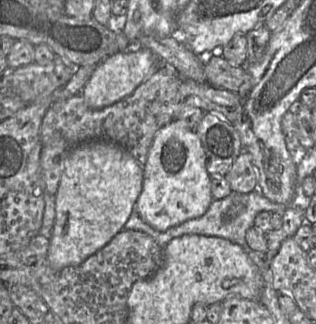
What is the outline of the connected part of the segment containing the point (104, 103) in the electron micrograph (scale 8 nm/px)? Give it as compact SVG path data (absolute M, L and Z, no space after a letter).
M136 44L125 51L107 57L99 63L82 89L85 104L91 109L102 109L130 96L142 83L148 81L160 68L162 61L149 49Z

